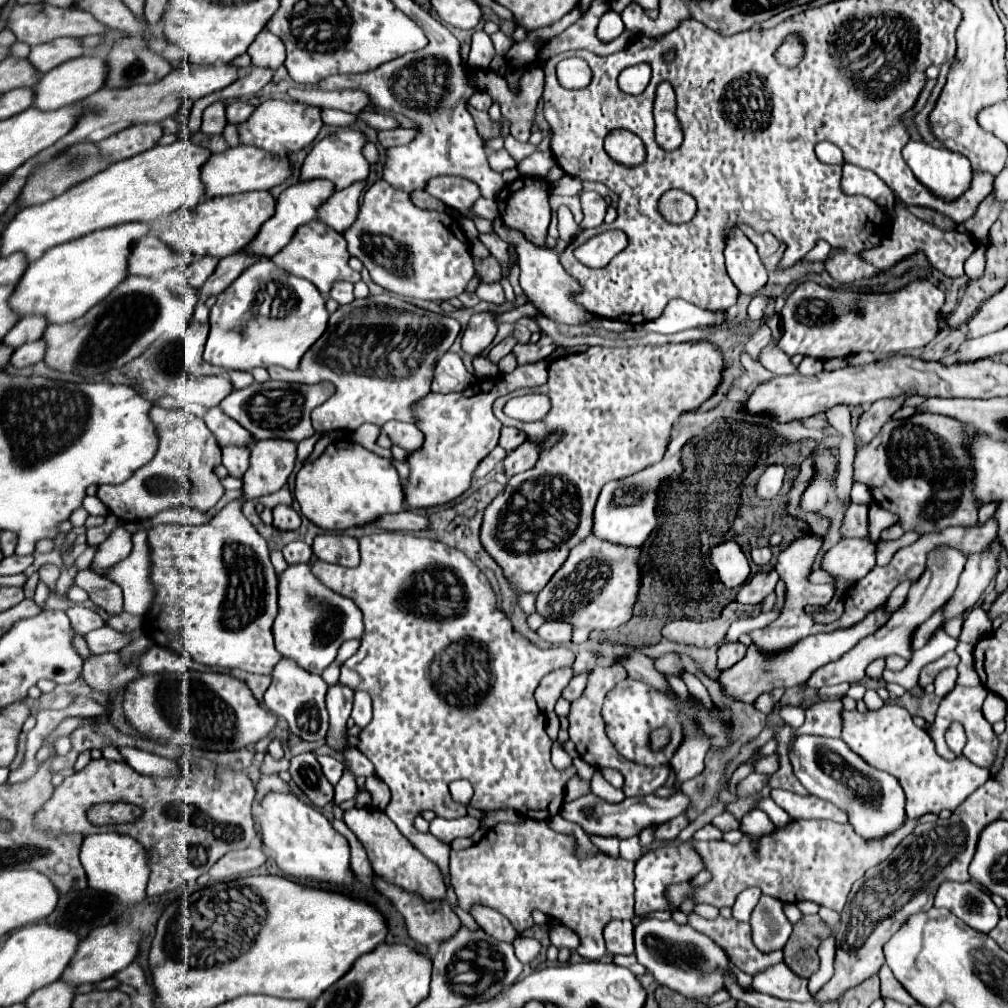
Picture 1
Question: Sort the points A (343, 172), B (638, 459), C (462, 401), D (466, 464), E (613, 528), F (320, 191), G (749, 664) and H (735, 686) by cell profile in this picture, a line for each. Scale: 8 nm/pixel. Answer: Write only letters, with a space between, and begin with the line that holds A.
A
B
C D
E
F
G H

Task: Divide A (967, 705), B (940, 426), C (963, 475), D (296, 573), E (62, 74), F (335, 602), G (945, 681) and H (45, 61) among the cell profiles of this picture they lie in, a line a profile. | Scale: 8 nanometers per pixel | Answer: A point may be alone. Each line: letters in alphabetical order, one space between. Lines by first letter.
A
B C
D F
E
G
H

